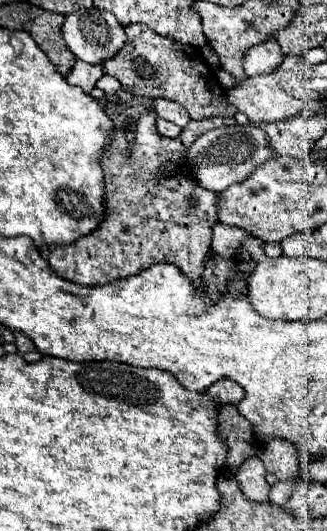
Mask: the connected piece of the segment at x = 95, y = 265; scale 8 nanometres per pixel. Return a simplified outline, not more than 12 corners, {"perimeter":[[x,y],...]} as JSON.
{"perimeter":[[138,118],[102,160],[106,222],[50,250],[60,278],[104,286],[168,262],[198,292],[220,194],[178,138]]}

